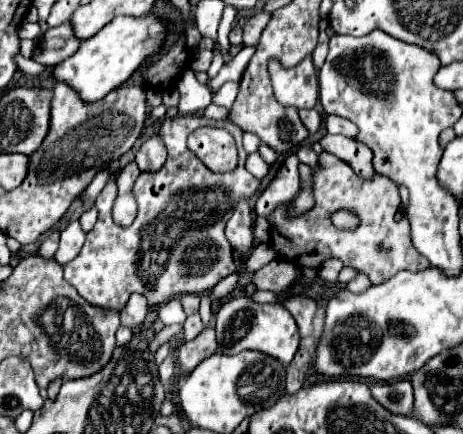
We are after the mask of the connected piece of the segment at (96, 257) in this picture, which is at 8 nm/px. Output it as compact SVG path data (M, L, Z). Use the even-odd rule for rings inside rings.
M176 115L176 117L178 119L170 119L170 117L164 119L164 123L158 131L160 139L164 141L164 145L168 149L166 163L156 173L142 173L138 177L138 183L134 183L132 191L134 191L134 197L138 203L138 215L136 215L134 223L130 227L120 227L112 219L112 207L114 207L114 201L118 195L114 177L112 177L96 199L96 207L98 207L96 227L88 233L86 243L84 243L82 251L76 255L76 259L72 259L70 263L64 265L64 279L92 305L98 305L104 309L122 309L126 305L130 293L138 291L138 293L146 295L148 305L154 307L158 303L168 301L172 295L210 291L222 277L236 271L236 257L232 255L232 245L228 243L228 239L224 235L224 227L236 207L236 201L250 199L260 185L260 181L254 175L250 175L244 167L248 153L242 147L242 131L232 121L210 121L210 119L202 119L202 117L194 117L194 115L186 115L186 117ZM206 125L222 127L228 133L232 133L232 137L236 139L238 167L234 171L216 175L210 169L206 169L200 161L196 161L196 157L188 151L188 147L186 147L188 133L195 131L198 127L206 127Z

